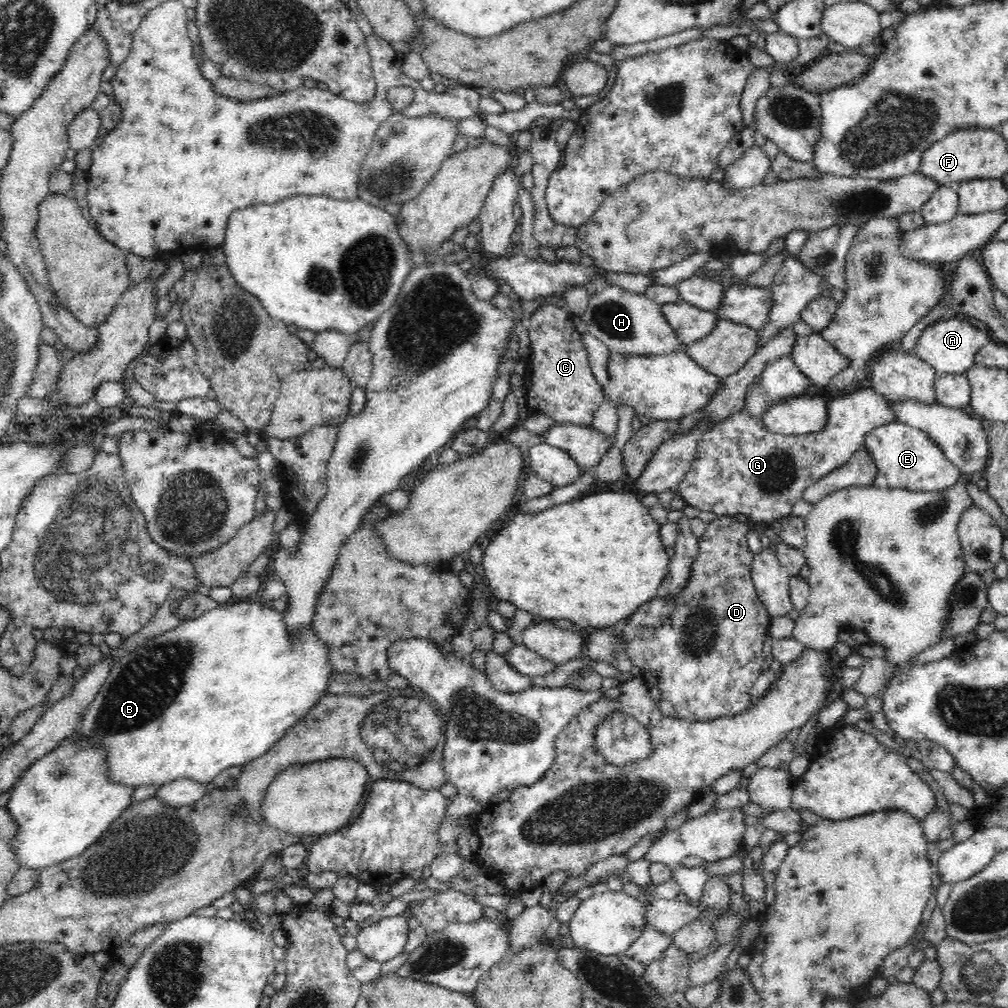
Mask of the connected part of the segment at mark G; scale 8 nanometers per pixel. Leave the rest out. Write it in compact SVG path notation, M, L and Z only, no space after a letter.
M873 388L860 389L848 395L842 395L841 397L832 398L827 402L827 421L826 424L822 427L822 430L818 432L808 433L808 434L780 434L770 432L763 427L762 419L760 416L750 416L746 414L745 411L740 411L734 414L731 414L728 418L725 418L722 422L714 424L700 440L698 440L698 450L696 450L696 456L692 460L692 466L688 470L688 474L684 476L684 480L678 484L676 494L679 494L682 497L687 505L694 506L702 512L702 515L708 511L716 513L718 516L728 515L735 516L736 514L746 514L747 517L751 518L754 522L773 522L780 518L784 518L791 513L792 506L802 499L802 493L812 486L814 482L820 480L823 476L826 476L831 470L846 464L852 455L862 448L864 437L867 432L870 430L878 428L888 424L889 422L894 422L894 413L891 410L889 405L890 401L886 399L882 394L878 394Z

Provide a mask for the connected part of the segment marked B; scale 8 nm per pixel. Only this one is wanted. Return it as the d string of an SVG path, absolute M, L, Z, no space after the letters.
M242 600L221 605L215 610L207 611L206 614L184 623L178 623L177 627L170 632L148 640L142 646L132 650L130 654L122 656L110 670L102 688L89 708L83 712L81 721L75 729L73 736L89 742L90 746L105 750L105 764L107 764L107 776L112 782L124 786L144 786L154 784L162 786L166 782L174 782L182 778L189 778L196 782L212 782L222 770L232 766L242 767L251 760L262 756L269 748L272 748L277 740L296 722L306 718L306 714L314 708L314 704L325 696L328 688L330 675L334 674L328 660L326 645L320 643L320 636L313 629L313 623L308 625L306 631L294 641L290 630L284 625L284 613L277 612L271 607L262 606L258 602L244 603Z

